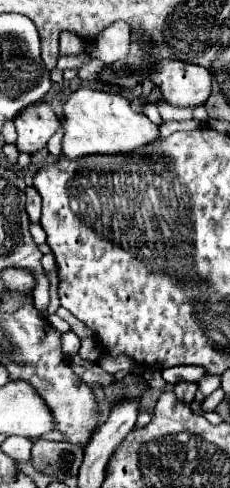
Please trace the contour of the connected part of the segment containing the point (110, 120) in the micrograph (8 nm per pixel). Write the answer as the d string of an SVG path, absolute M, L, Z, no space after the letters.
M81 86L69 96L63 122L63 156L67 160L77 160L87 154L125 154L161 138L159 126L153 124L145 114L135 112L131 102L121 92L105 92Z

